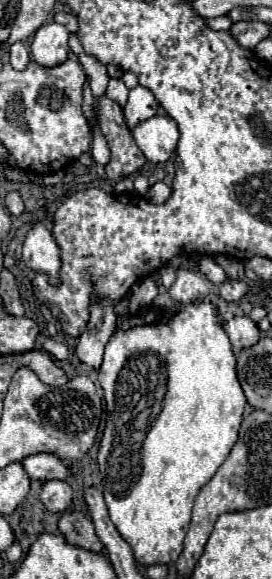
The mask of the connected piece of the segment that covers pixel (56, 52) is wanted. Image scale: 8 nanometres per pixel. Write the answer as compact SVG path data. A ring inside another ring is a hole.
M45 23L31 39L31 57L43 67L55 67L69 55L69 31L59 23Z

